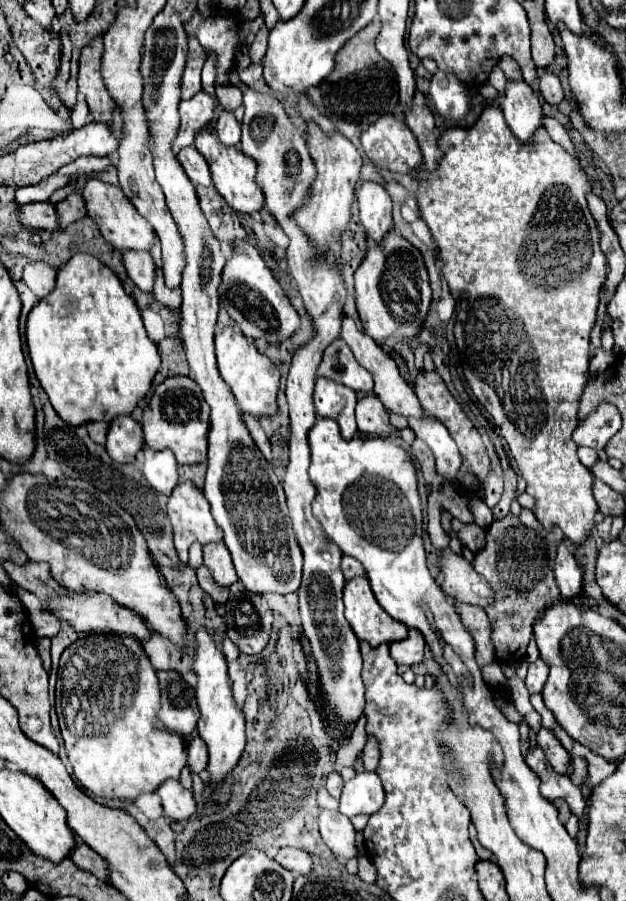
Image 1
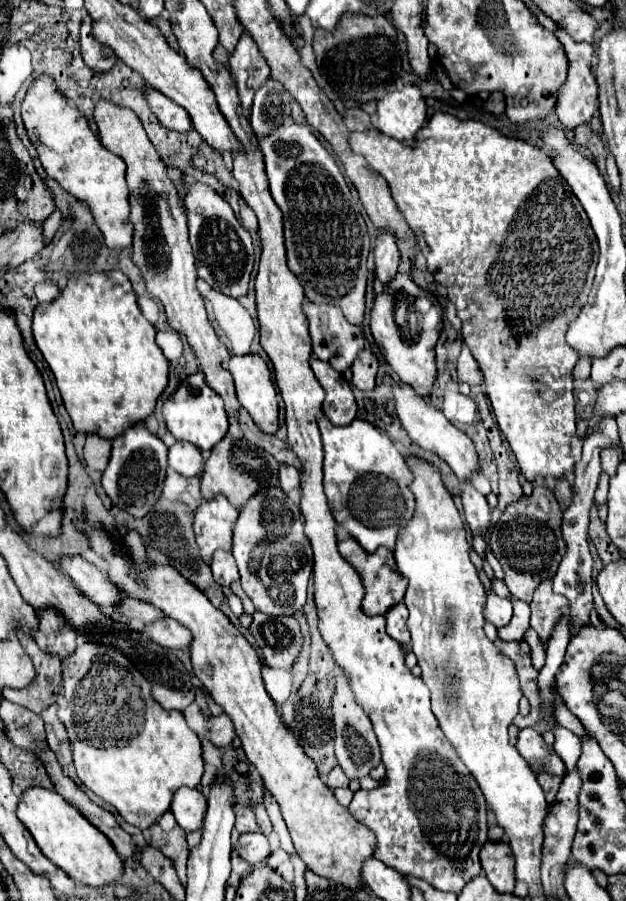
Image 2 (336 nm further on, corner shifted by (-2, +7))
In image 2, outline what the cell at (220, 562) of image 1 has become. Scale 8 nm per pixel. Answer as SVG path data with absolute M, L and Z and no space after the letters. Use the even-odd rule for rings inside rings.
M216 551L214 559L212 559L212 573L218 585L230 585L232 581L238 581L238 567L236 561L232 559L230 551Z

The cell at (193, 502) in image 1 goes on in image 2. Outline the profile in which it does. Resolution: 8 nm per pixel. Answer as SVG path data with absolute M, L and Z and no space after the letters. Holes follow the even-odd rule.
M216 495L216 499L204 501L194 515L194 533L200 549L200 557L210 565L212 553L216 549L230 551L232 547L232 527L238 519L236 507L224 499L224 495Z

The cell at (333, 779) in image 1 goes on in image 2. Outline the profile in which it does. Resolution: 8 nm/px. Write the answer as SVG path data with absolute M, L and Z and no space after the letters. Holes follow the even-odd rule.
M334 767L328 775L328 787L330 789L338 789L338 787L348 787L350 779L344 775L344 771L340 771L340 767Z

